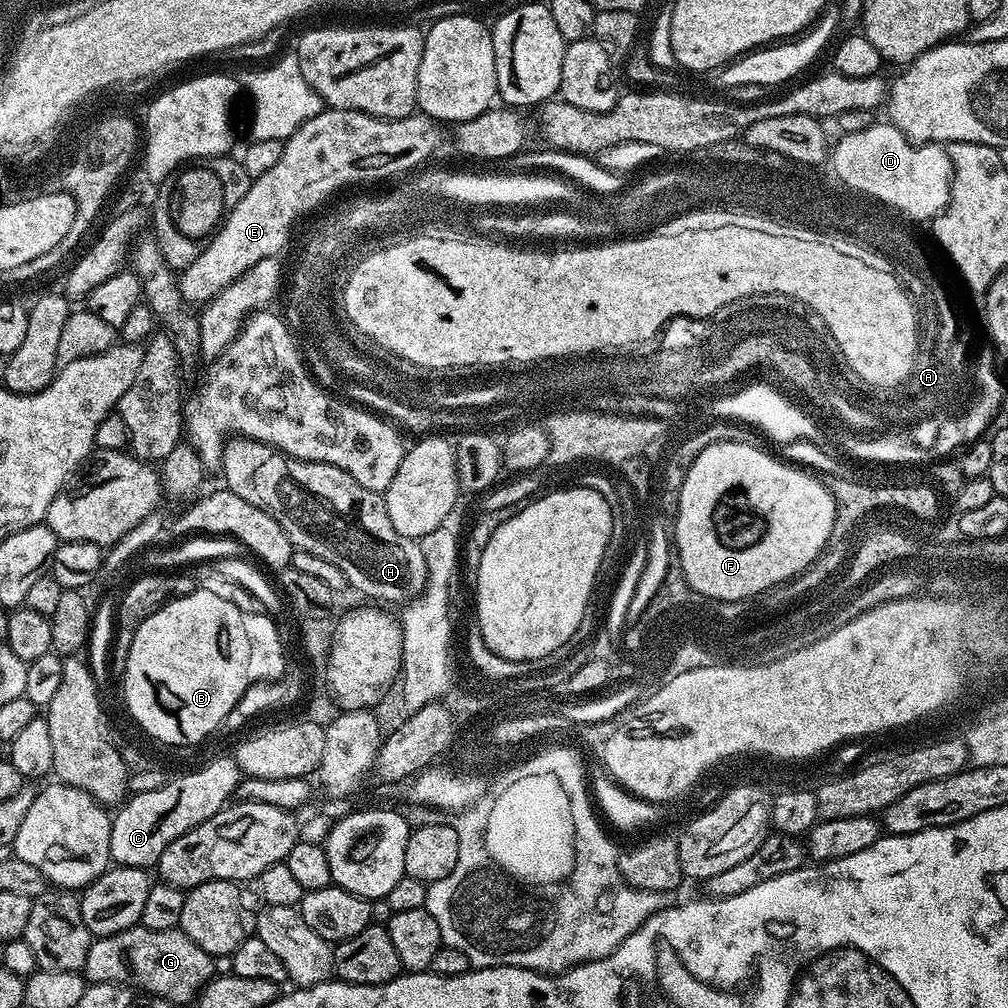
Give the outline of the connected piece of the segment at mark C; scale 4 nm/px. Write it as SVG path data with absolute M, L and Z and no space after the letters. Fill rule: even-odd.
M231 755L220 756L197 772L187 772L173 775L176 777L173 780L171 777L160 788L129 795L115 809L110 830L110 854L117 865L151 869L151 864L153 867L159 861L162 850L166 850L174 838L182 838L182 834L218 814L233 799L242 779L242 769Z

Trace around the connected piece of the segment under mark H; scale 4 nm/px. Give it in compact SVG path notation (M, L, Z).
M232 438L222 450L222 469L224 468L224 480L227 491L238 498L243 498L245 502L250 502L250 506L258 506L258 510L262 510L266 514L270 514L270 518L274 522L278 522L280 529L288 536L289 541L299 551L309 552L310 554L318 554L318 558L326 558L326 562L334 562L334 566L338 566L338 570L342 570L342 574L346 574L349 585L354 589L357 588L364 596L373 596L373 601L384 602L380 600L389 600L392 604L407 605L416 597L423 595L424 588L428 585L428 570L426 568L426 558L422 554L419 543L405 536L400 536L398 530L394 530L394 522L390 522L390 514L386 510L386 502L383 495L379 492L372 492L366 486L362 486L358 482L354 482L354 478L350 474L346 474L346 470L342 470L333 464L323 464L322 462L314 462L313 460L300 460L296 456L288 456L279 448L272 447L271 444L261 444L258 440L246 440L243 438Z

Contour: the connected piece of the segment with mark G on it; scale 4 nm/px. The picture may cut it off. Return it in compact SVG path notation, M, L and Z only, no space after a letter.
M143 926L127 928L118 934L110 934L93 939L90 954L86 954L86 966L82 970L85 980L114 982L118 979L116 968L128 968L132 975L131 983L141 993L161 996L178 1006L184 1006L197 999L200 991L214 975L214 957L206 954L202 946L190 942L179 928L170 930L150 930Z

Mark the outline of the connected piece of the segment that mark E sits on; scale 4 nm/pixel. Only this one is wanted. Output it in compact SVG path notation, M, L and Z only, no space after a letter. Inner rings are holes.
M325 107L284 141L282 158L266 174L249 183L246 198L225 215L202 254L182 269L178 276L182 296L188 302L212 300L246 270L287 249L290 222L315 213L331 192L363 180L384 180L422 163L439 146L440 128L431 116L423 114L383 120L358 110Z

